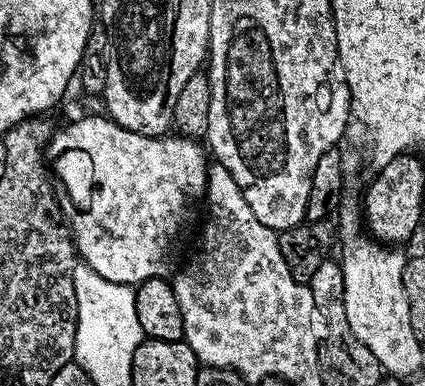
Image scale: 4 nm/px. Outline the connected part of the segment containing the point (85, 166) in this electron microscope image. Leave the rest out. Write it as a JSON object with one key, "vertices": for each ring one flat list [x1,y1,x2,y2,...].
{"vertices":[[100,115,85,116,66,128,58,127,49,139,47,156,56,183,65,187,73,207,70,212,68,209,67,223,78,257,91,266,99,278,136,286,144,280,166,275,169,247,185,220,189,203,204,197,211,164,205,161,206,149,201,149,196,139,180,134,166,134,160,138,135,134,109,119,108,115]]}

